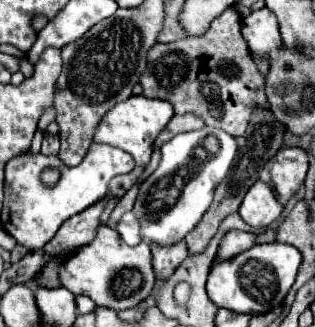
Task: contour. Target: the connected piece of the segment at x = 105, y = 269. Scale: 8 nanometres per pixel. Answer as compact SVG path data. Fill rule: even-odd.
M101 225L97 229L97 237L89 245L79 247L73 255L69 255L63 261L63 269L59 269L59 279L63 287L69 289L73 295L87 295L99 307L109 307L113 311L131 309L151 293L151 287L155 283L155 271L151 265L151 249L147 243L129 247L127 243L123 243L123 239L113 227ZM125 275L139 275L141 285L129 287L125 281L127 279ZM121 279L123 279L123 285L121 285Z

